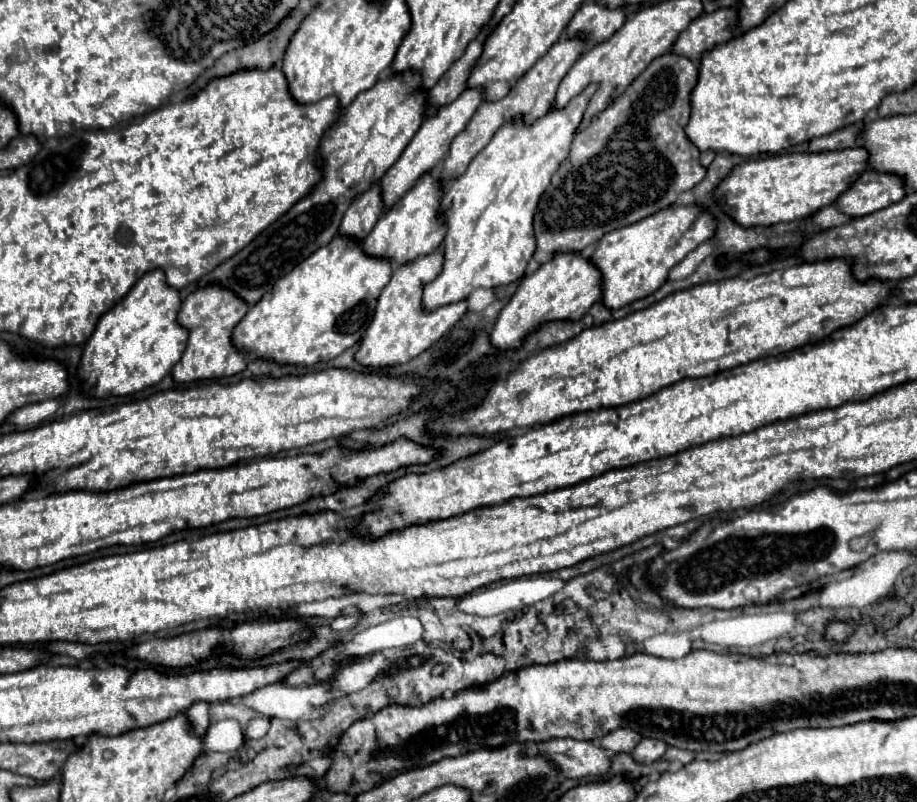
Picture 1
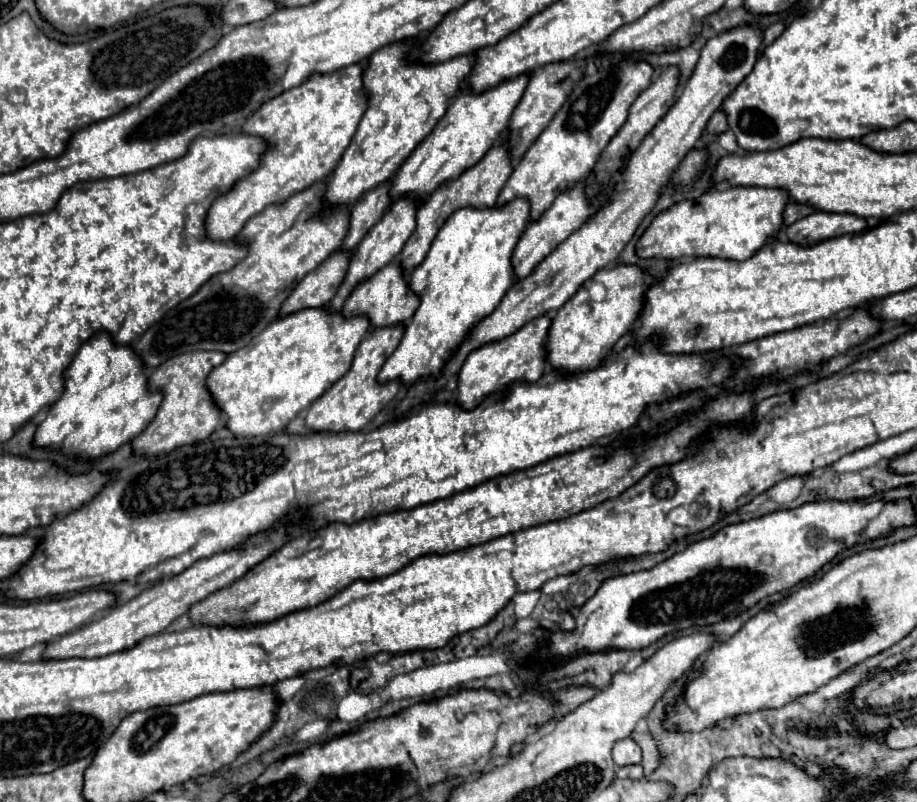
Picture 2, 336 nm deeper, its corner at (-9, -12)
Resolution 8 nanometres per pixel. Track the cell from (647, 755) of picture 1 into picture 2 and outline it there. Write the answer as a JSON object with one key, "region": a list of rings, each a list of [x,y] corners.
{"region":[[[636,764],[636,766],[622,766],[622,768],[618,768],[616,778],[640,780],[640,778],[644,778],[644,770],[642,770],[642,766],[640,766],[640,764]]]}

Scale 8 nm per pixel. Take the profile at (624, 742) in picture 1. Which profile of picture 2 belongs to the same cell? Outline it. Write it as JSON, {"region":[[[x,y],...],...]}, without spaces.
{"region":[[[624,738],[624,740],[618,740],[616,746],[614,746],[614,764],[616,766],[628,766],[628,764],[640,764],[642,760],[642,752],[640,752],[640,746],[632,740],[632,738]]]}

